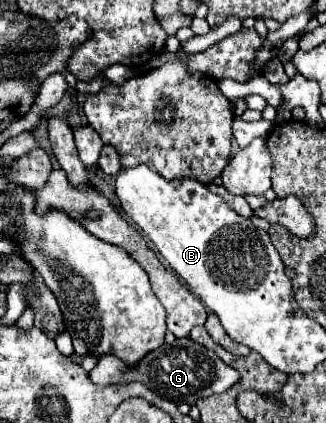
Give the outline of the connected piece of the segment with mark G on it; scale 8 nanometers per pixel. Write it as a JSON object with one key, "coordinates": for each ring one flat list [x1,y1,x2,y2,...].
{"coordinates":[[177,338,175,344,171,344,171,346,163,344,159,350,147,354,135,368,127,368,121,360,117,360,117,356,107,354,107,356,99,358,97,366,89,372,89,380,93,380,93,384,97,384,97,386,141,382,165,400,171,400,175,404,187,402,193,406,197,400,211,396,211,394,221,394,227,388,231,388,233,384,237,384,239,374,231,366,223,364,223,360,219,360,219,356,213,350,209,350,201,344,195,344,189,338]]}

